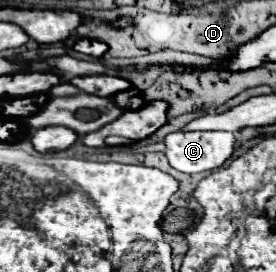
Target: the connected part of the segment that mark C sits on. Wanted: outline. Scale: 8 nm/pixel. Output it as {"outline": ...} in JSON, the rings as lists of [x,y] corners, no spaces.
{"outline":[[[174,131],[166,135],[166,157],[168,163],[180,173],[206,173],[222,167],[222,163],[234,153],[236,135],[228,131]]]}

